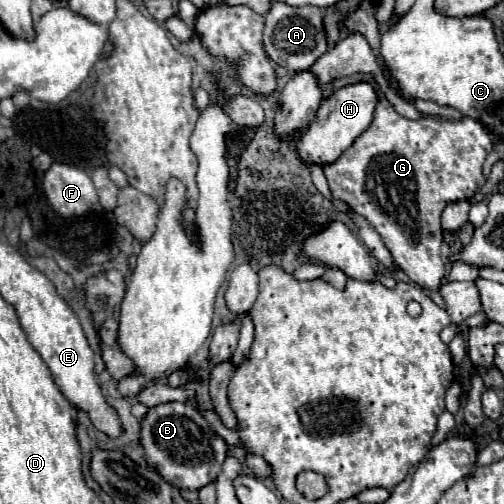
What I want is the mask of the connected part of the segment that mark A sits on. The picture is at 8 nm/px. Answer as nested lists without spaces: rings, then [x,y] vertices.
[[[274,1],[266,15],[266,27],[264,27],[264,47],[266,47],[268,57],[280,67],[290,69],[294,73],[310,69],[314,61],[328,49],[322,17],[324,15],[320,7],[314,7],[314,5],[292,7],[292,5]]]

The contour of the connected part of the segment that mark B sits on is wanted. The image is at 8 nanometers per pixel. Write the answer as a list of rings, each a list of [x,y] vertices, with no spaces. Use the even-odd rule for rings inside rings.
[[[164,403],[152,407],[140,423],[140,445],[150,467],[154,467],[170,485],[182,491],[198,491],[212,483],[226,459],[226,443],[216,435],[200,411],[188,403]]]

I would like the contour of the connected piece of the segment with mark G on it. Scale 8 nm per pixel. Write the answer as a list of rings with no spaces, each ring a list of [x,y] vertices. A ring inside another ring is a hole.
[[[380,99],[370,127],[334,163],[322,165],[322,169],[332,197],[344,201],[350,207],[350,213],[368,219],[388,247],[394,263],[420,287],[438,289],[446,277],[444,261],[440,257],[440,215],[450,201],[468,201],[480,187],[486,185],[482,165],[490,149],[490,131],[486,131],[486,127],[476,119],[462,117],[460,121],[448,121],[426,115],[412,121],[398,115],[388,99]]]

